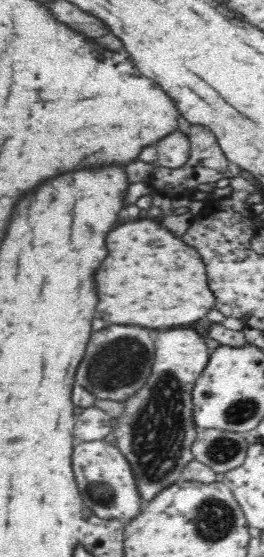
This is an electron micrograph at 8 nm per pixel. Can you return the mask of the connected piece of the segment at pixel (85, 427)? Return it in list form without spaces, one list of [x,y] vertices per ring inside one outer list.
[[[95,405],[88,407],[78,415],[74,435],[82,441],[104,440],[109,434],[114,433],[112,417]]]

